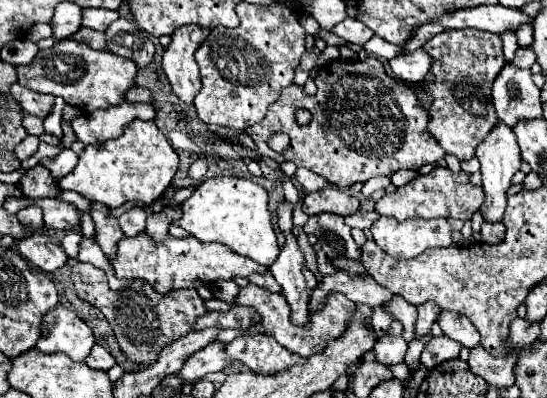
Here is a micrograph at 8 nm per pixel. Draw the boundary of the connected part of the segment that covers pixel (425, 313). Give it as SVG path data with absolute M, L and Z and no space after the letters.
M424 303L424 305L418 305L418 321L416 321L416 327L414 327L414 337L420 339L424 335L430 333L430 327L432 323L436 321L440 309L436 305L430 305L430 303Z

